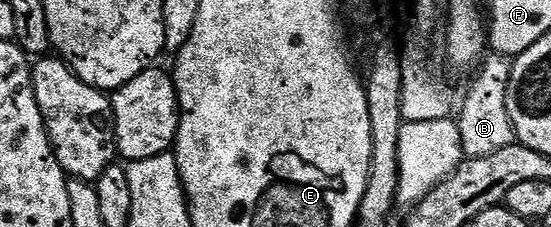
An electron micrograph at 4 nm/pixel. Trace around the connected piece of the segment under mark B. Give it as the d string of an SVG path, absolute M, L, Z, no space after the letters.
M492 54L483 63L480 77L471 86L458 114L465 157L485 158L515 143L512 122L507 107L508 82L512 75L513 59L505 54Z

